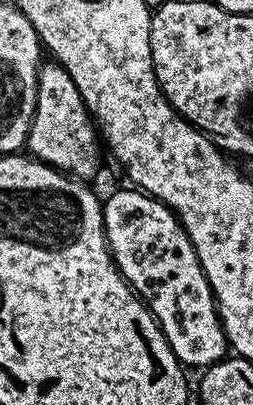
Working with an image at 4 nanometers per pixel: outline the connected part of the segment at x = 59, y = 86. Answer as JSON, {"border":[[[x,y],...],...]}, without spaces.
{"border":[[[56,60],[42,61],[37,72],[37,99],[29,125],[28,153],[78,180],[89,180],[97,170],[97,142],[99,146],[98,131],[79,96],[79,88],[75,88],[75,80]]]}

